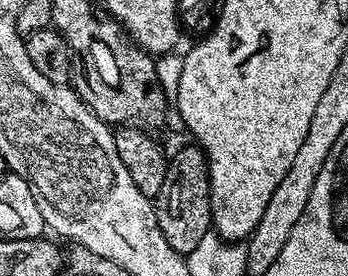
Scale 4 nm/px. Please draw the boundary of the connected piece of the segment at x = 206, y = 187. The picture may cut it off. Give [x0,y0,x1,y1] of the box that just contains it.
[153,143,211,255]

